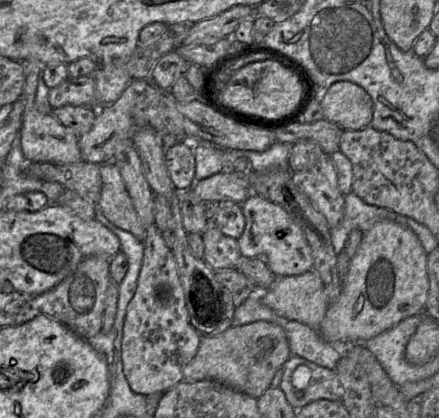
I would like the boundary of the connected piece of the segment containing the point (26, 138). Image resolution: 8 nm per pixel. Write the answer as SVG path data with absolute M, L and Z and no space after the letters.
M36 59L20 61L25 65L25 85L20 99L24 101L24 113L20 128L22 152L31 162L53 163L56 165L74 164L82 161L79 137L66 128L53 114L41 113L36 105L37 83L43 65Z

